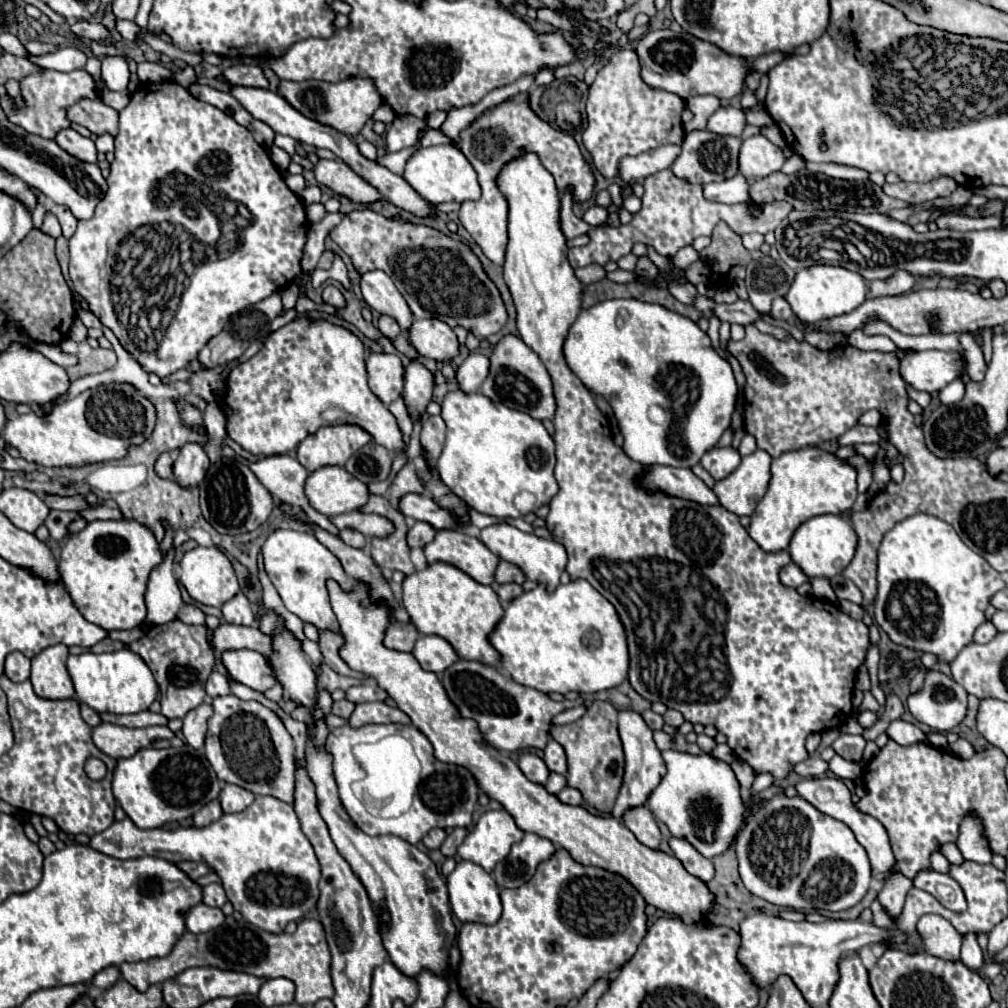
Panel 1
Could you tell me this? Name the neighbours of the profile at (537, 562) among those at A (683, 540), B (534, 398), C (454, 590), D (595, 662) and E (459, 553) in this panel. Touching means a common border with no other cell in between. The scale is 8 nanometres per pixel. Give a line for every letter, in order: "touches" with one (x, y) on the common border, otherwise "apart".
A: touches (565, 550)
B: apart
C: apart
D: touches (547, 588)
E: touches (489, 549)

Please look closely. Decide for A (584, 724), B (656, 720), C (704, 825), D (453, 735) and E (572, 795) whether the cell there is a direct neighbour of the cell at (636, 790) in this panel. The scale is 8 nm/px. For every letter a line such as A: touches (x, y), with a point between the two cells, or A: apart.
A: touches (624, 761)
B: touches (645, 722)
C: touches (660, 779)
D: touches (615, 818)
E: apart

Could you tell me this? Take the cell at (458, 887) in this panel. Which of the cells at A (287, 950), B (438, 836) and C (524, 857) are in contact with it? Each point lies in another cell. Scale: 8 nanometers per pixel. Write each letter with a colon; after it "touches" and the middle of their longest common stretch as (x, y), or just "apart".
A: apart
B: apart
C: touches (495, 882)

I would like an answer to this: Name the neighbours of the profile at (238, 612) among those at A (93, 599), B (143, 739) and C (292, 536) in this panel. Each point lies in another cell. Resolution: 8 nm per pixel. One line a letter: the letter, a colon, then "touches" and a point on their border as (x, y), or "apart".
A: apart
B: apart
C: apart

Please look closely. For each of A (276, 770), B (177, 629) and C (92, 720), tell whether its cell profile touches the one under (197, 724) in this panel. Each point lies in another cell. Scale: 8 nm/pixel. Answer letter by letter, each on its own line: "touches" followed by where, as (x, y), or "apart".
A: touches (207, 722)
B: touches (194, 708)
C: apart

